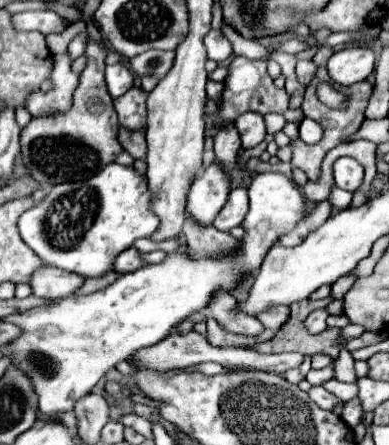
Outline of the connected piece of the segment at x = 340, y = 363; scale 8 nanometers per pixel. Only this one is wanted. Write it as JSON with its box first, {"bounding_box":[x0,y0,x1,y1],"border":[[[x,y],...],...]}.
{"bounding_box":[334,349,356,383],"border":[[[342,349],[338,355],[338,361],[334,361],[334,379],[346,381],[346,383],[356,383],[356,373],[354,373],[354,359],[348,353],[348,349]]]}

